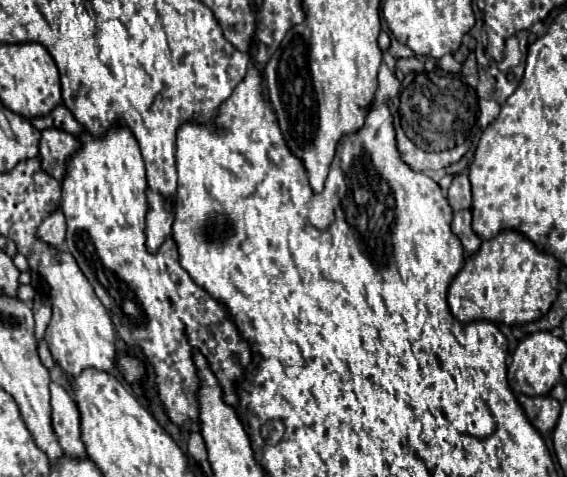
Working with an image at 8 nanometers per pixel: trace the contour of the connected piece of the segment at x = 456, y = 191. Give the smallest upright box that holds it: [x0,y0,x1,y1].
[448,172,472,210]

